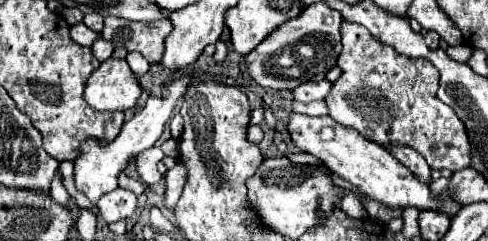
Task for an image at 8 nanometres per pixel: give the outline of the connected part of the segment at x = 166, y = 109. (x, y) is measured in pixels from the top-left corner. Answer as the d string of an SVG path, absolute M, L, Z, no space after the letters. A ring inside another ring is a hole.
M183 77L183 79L177 79L169 85L169 95L167 97L149 97L147 101L147 107L139 113L135 113L129 121L123 123L119 135L113 139L113 141L99 141L95 137L89 137L85 139L81 145L79 145L79 155L73 159L73 179L75 179L75 187L87 195L87 199L95 205L99 201L101 195L117 189L117 179L119 175L127 169L129 161L139 155L141 151L149 149L155 145L155 141L161 137L161 131L163 131L163 125L165 121L171 117L171 111L177 103L177 99L183 95L185 87L187 87L189 79Z

